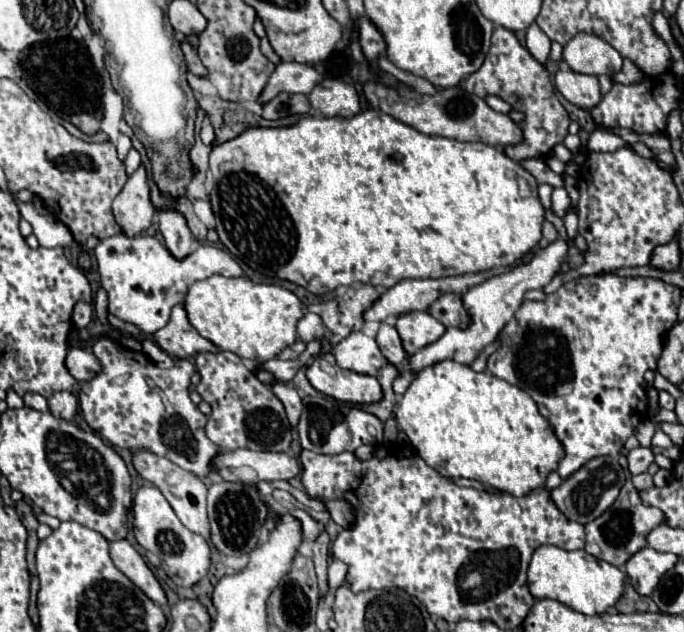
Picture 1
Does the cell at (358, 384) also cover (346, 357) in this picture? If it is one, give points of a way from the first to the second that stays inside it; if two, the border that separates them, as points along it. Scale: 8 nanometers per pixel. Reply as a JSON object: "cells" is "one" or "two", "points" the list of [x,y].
{"cells":"two","points":[[335,366],[339,366],[341,367],[341,369],[354,371],[355,373],[375,376]]}

